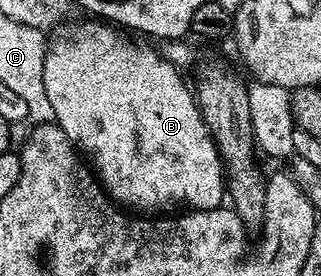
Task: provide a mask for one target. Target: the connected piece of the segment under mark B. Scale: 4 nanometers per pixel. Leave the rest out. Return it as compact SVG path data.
M88 20L92 22L82 22L78 26L74 26L68 30L61 29L56 39L51 39L50 45L44 51L44 67L42 68L42 84L46 84L46 100L50 100L50 108L52 109L52 116L55 122L55 125L58 125L62 128L62 132L66 132L66 136L72 142L72 145L76 147L77 151L87 161L90 163L91 169L94 171L103 191L112 199L113 202L119 204L121 207L127 208L132 212L144 212L140 210L156 210L152 212L164 212L167 206L180 206L176 208L191 208L194 210L214 210L217 209L225 201L226 198L226 187L225 187L225 170L221 163L221 158L219 152L216 150L216 145L212 141L212 137L209 134L208 128L204 125L203 116L200 114L200 108L197 106L197 99L194 97L193 91L190 89L188 91L188 86L184 83L184 78L181 71L174 65L167 62L164 59L163 53L151 50L148 46L139 46L136 42L126 42L124 39L120 38L121 31L119 29L113 28L111 25L105 24L100 20Z

